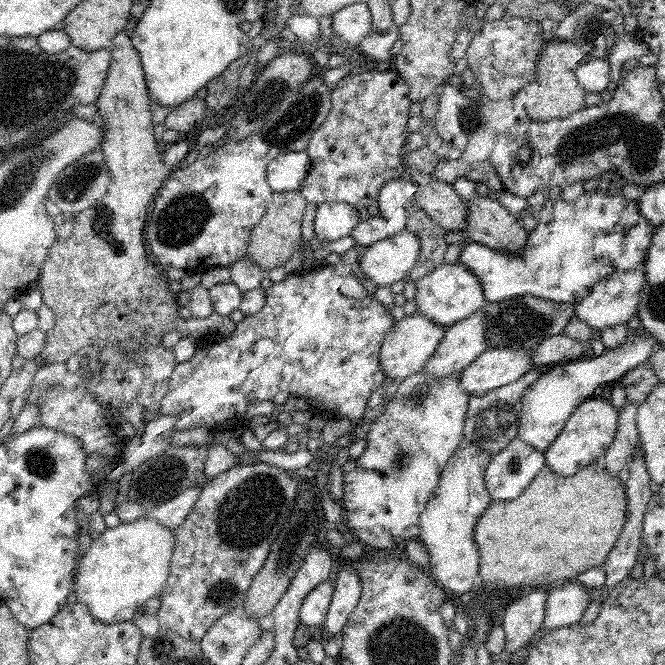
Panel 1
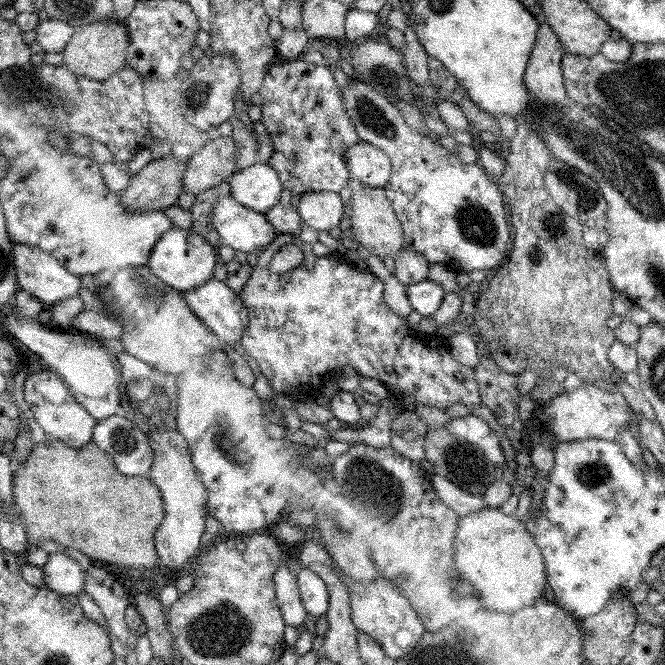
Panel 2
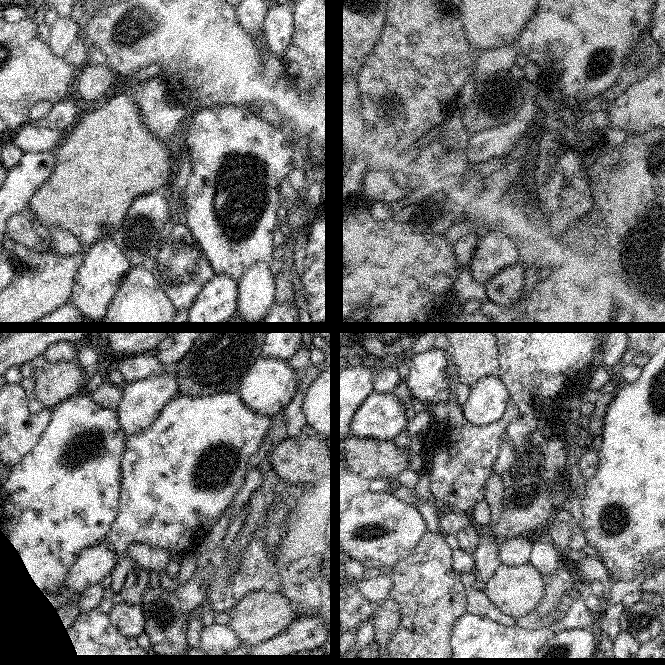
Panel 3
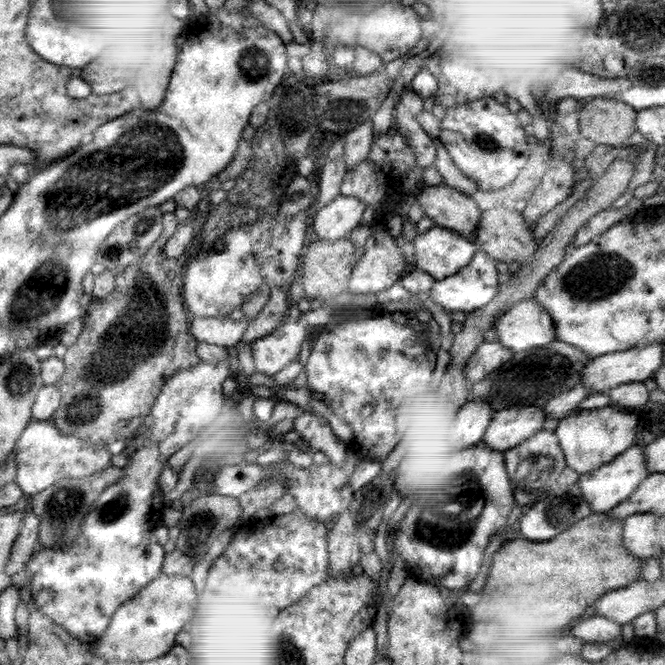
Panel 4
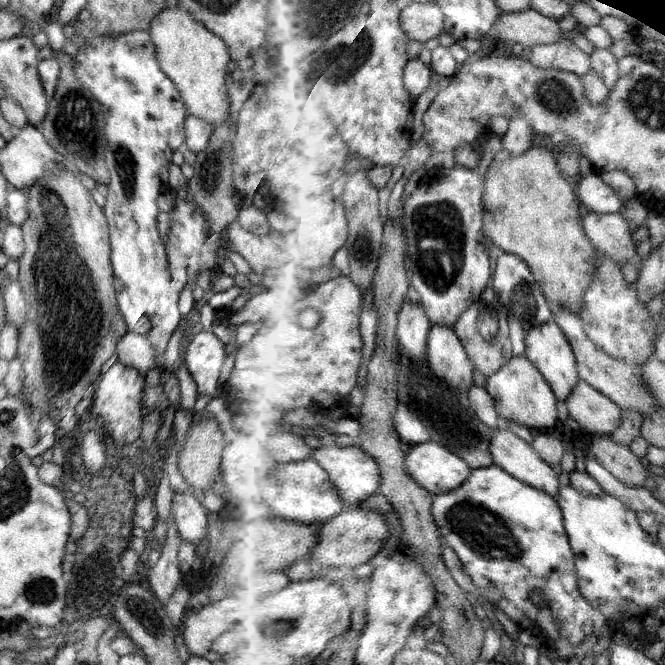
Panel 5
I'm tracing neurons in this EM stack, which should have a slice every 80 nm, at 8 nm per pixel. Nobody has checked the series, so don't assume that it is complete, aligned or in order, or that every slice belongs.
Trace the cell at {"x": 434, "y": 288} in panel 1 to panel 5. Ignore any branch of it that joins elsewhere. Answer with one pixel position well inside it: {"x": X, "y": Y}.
{"x": 436, "y": 468}

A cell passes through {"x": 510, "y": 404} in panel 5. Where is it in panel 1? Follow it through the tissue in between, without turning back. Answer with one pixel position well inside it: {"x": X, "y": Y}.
{"x": 547, "y": 403}

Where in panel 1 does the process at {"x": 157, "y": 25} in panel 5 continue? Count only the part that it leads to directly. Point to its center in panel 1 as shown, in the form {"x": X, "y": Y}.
{"x": 127, "y": 565}

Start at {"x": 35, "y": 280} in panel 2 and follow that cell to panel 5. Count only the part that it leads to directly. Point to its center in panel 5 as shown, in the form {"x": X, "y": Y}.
{"x": 511, "y": 453}

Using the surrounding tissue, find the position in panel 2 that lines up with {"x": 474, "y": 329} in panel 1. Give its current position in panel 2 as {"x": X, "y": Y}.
{"x": 158, "y": 297}

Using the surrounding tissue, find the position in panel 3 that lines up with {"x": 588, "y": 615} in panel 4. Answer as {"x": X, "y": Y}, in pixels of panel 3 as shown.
{"x": 64, "y": 145}

